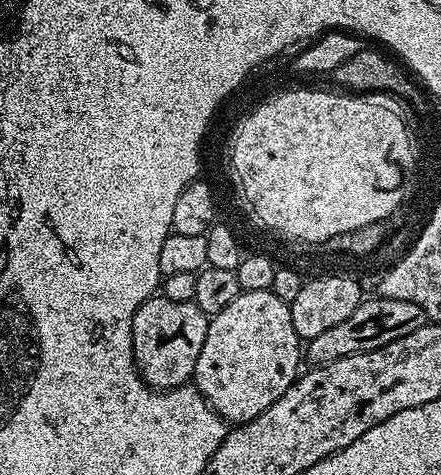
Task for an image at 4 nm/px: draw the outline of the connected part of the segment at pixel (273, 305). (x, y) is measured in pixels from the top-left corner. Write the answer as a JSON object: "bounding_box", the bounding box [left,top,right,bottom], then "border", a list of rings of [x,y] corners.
{"bounding_box":[194,289,302,422],"border":[[[271,289],[242,291],[234,303],[211,314],[194,384],[225,422],[253,421],[296,381],[301,372],[300,357],[302,361],[302,339],[294,331],[290,305]]]}

